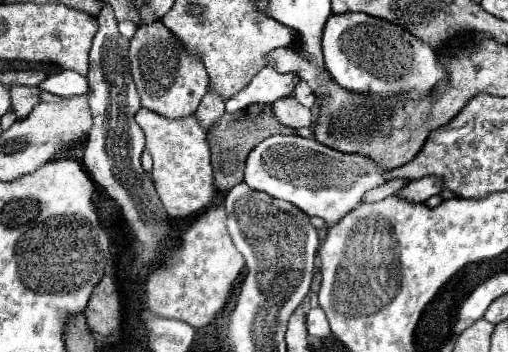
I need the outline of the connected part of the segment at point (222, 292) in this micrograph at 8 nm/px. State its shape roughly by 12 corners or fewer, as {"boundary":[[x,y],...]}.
{"boundary":[[224,205],[150,275],[148,309],[206,327],[244,267]]}

